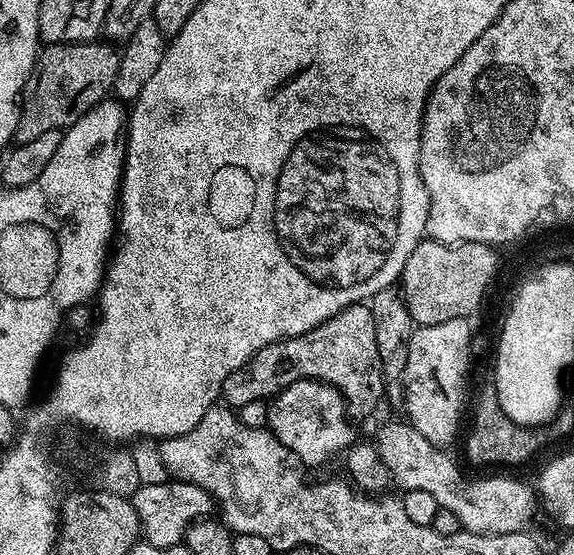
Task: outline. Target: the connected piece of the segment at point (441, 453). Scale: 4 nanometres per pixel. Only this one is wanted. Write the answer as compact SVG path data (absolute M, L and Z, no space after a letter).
M409 423L386 425L378 433L376 448L399 490L419 489L434 496L439 509L452 511L467 533L520 533L534 517L536 493L514 477L478 477L469 481L445 448L428 443Z

